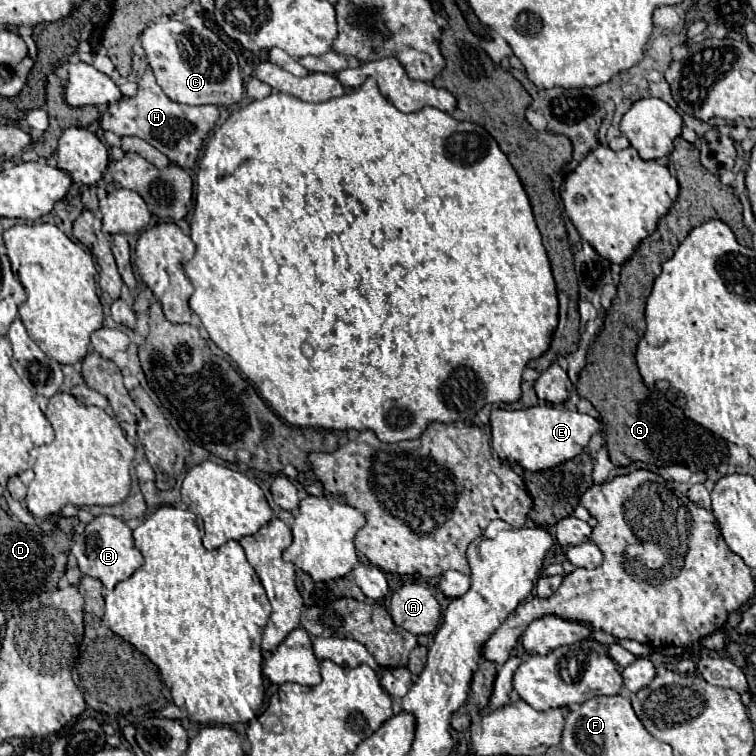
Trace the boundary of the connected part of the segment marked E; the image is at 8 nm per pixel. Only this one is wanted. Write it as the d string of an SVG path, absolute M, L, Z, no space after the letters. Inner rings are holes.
M528 407L520 411L494 409L490 415L491 446L502 461L518 463L526 471L544 471L556 467L568 459L574 459L584 451L590 437L600 431L600 423L578 411L556 407Z

